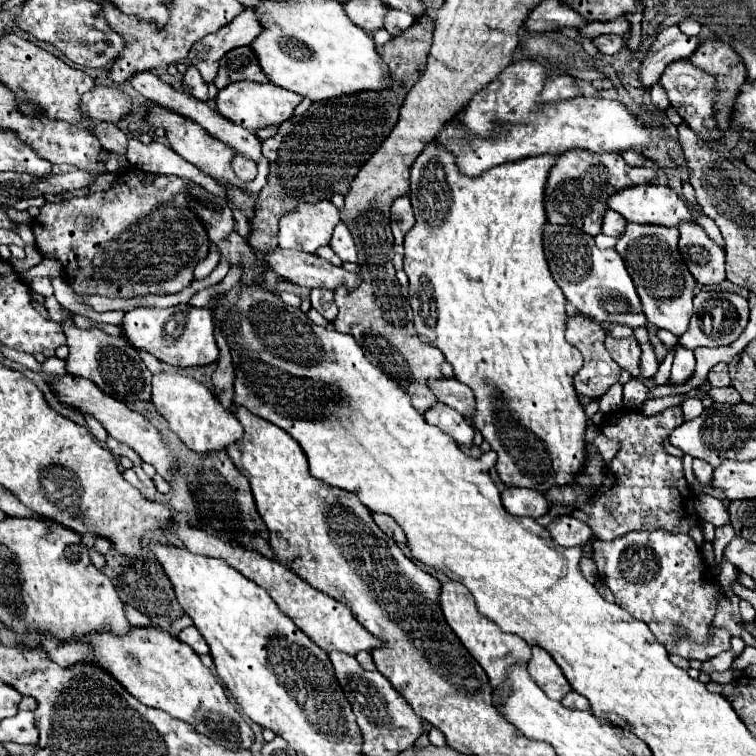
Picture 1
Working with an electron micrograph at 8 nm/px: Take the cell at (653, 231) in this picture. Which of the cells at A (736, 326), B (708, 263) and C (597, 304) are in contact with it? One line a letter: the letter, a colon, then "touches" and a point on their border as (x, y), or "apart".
A: touches (690, 315)
B: touches (683, 259)
C: touches (633, 284)

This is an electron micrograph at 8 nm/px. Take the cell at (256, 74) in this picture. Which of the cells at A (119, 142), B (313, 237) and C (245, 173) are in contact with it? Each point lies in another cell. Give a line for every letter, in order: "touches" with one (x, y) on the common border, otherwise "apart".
A: apart
B: apart
C: apart

